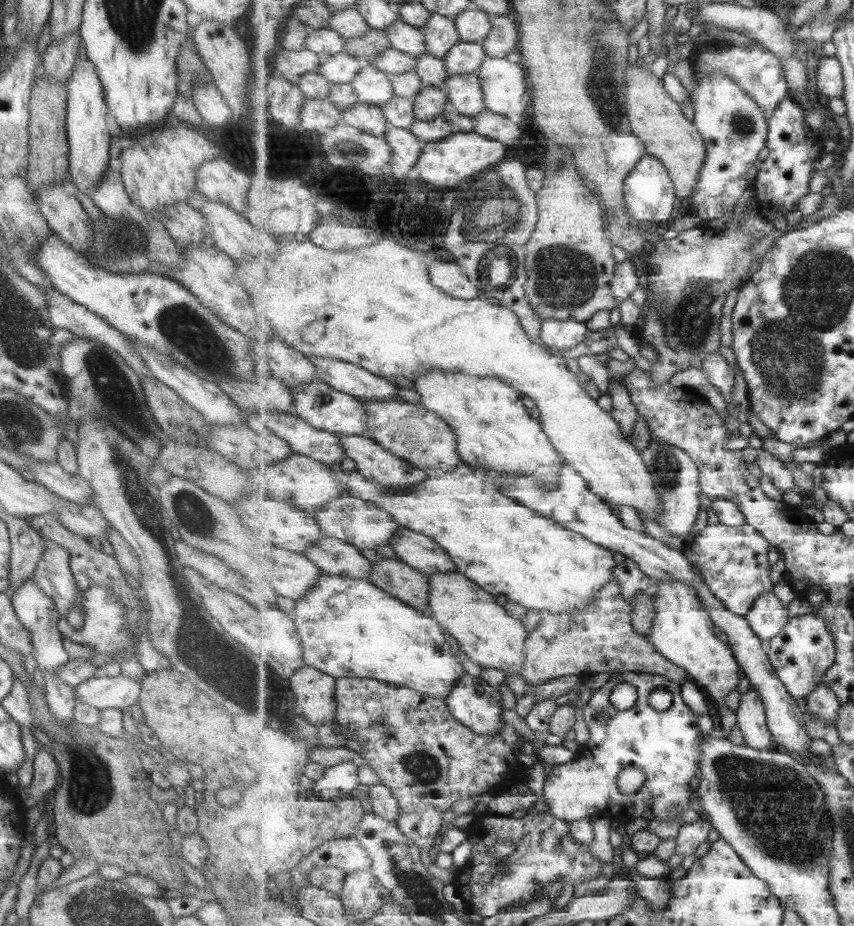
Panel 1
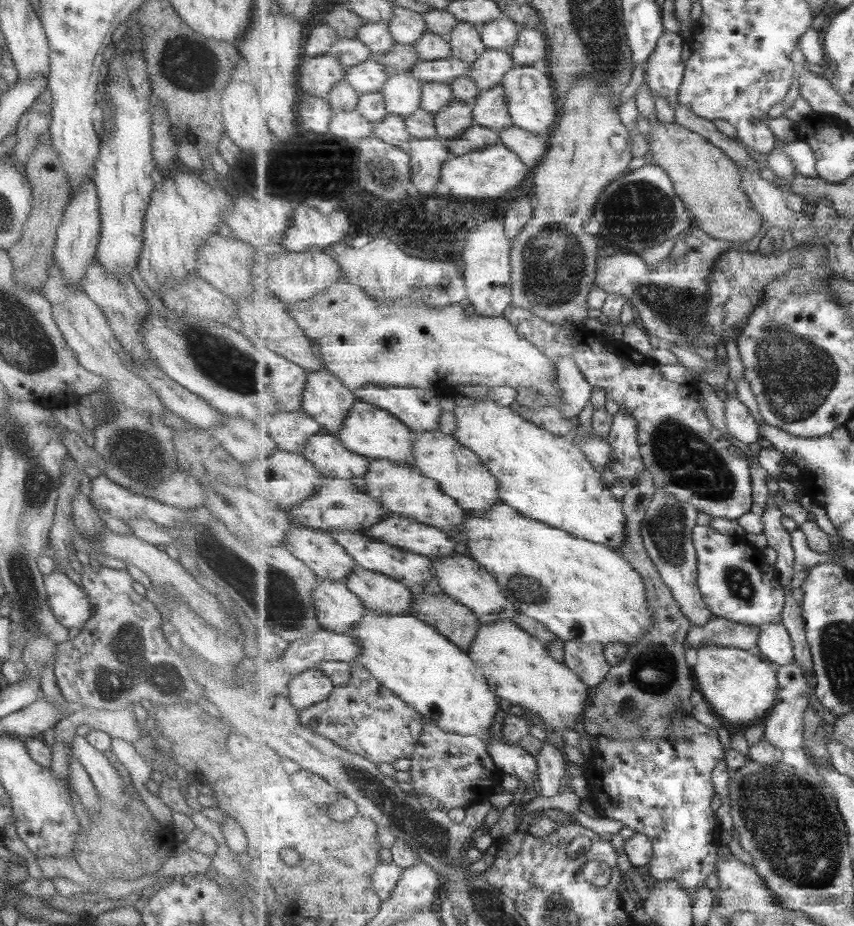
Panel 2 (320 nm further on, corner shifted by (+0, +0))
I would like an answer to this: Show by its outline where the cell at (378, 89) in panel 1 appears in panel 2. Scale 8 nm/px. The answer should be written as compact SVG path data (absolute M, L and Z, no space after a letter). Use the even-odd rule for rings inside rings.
M412 74L390 76L382 88L390 113L409 118L422 108L423 82Z

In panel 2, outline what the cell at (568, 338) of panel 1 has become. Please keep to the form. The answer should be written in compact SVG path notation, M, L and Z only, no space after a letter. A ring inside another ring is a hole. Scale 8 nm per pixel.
M560 358L557 381L562 390L560 409L569 418L576 418L590 403L594 388L572 358Z

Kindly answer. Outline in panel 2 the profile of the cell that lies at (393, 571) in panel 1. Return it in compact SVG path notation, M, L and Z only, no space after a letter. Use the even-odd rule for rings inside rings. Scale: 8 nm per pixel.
M445 593L414 595L411 606L413 616L433 626L465 652L470 652L480 631L478 617L471 609Z

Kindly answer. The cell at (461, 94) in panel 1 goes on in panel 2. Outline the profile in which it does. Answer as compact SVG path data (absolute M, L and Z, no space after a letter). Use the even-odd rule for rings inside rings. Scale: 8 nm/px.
M502 85L491 90L480 90L480 95L472 104L477 125L497 132L514 125L509 112L508 96Z

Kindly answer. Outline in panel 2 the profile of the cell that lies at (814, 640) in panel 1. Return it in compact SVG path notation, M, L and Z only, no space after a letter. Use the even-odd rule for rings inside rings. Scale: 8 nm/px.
M796 663L786 664L778 669L778 679L780 680L780 692L776 706L766 717L764 726L764 738L772 742L773 746L785 750L799 750L804 748L805 744L805 725L804 714L809 706L809 692L815 686L812 686L804 674L804 670Z

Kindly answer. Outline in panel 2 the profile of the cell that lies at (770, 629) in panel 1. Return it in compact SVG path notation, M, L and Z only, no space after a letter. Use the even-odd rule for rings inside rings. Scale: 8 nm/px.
M783 622L763 626L758 648L770 662L780 666L796 660L793 639Z

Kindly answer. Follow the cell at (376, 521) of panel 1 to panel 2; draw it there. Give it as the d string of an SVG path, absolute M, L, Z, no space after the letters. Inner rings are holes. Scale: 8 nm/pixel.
M392 511L383 517L381 523L363 530L362 533L389 546L397 546L421 556L439 558L456 554L457 544L451 540L450 534Z

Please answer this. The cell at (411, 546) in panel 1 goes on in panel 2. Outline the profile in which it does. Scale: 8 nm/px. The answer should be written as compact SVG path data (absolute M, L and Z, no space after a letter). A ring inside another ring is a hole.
M455 554L449 557L434 558L433 561L440 588L458 603L471 609L478 618L487 614L495 614L499 620L503 621L513 620L517 616L517 608L508 599L497 577L470 556Z

